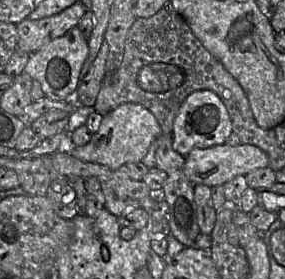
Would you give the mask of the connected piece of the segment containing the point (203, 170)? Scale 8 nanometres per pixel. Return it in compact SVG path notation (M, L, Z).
M225 143L205 149L192 149L185 156L183 171L192 184L203 184L212 188L223 185L238 176L246 176L256 169L268 167L268 164L267 154L257 146L248 144L232 146Z

